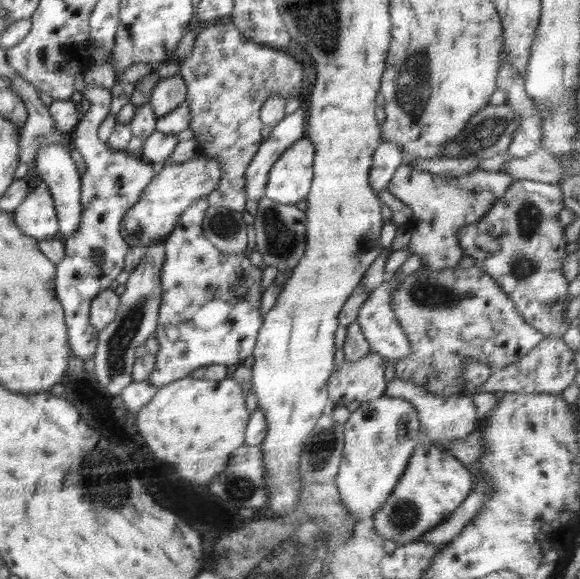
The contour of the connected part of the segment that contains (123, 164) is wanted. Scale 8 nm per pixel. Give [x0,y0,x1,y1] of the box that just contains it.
[55,84,156,360]

